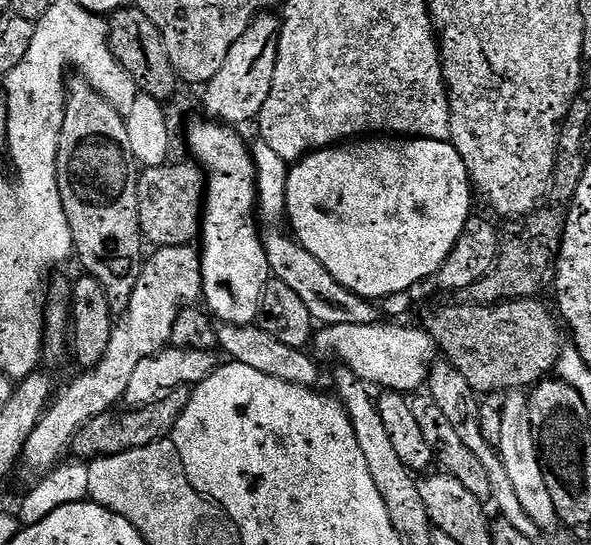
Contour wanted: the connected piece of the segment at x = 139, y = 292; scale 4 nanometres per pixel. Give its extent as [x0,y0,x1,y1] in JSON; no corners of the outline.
[17,246,203,485]

